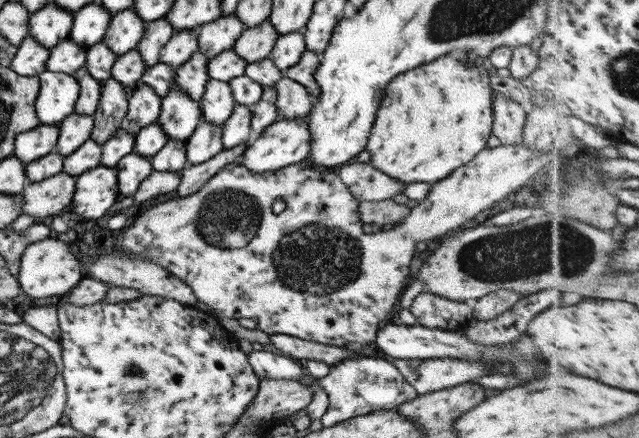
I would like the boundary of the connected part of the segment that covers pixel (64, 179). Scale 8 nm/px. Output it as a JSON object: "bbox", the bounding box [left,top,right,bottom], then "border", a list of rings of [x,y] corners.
{"bbox":[21,171,75,219],"border":[[[59,171],[42,181],[26,183],[21,194],[21,214],[31,215],[33,219],[61,214],[61,210],[71,201],[74,184],[75,177],[67,175],[65,171]]]}

